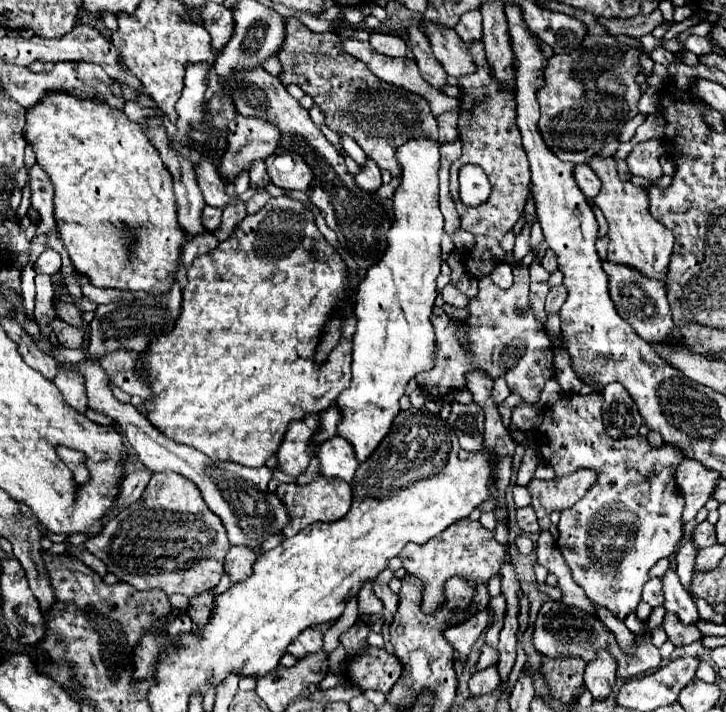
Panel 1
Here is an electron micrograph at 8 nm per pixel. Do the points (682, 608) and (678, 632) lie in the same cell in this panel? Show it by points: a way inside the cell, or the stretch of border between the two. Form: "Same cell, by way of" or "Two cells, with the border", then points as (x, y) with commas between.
Two cells, with the border (666, 612), (672, 612), (673, 614), (675, 614), (676, 619), (679, 619), (680, 623), (686, 624), (688, 625), (688, 627), (696, 627)

